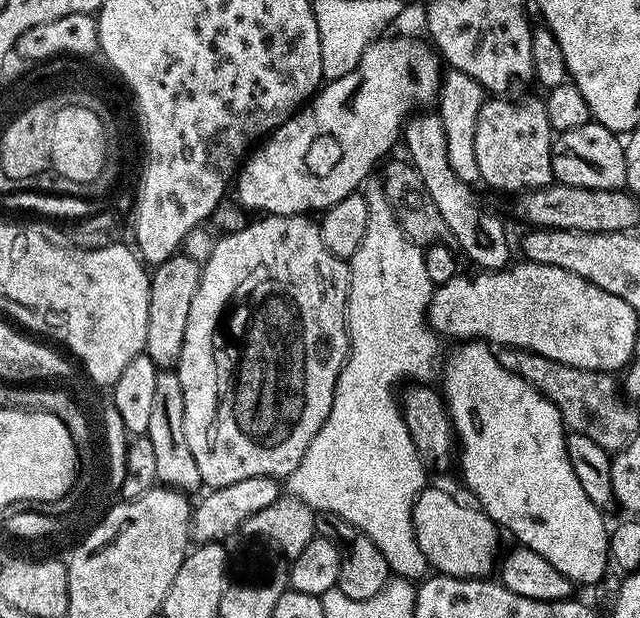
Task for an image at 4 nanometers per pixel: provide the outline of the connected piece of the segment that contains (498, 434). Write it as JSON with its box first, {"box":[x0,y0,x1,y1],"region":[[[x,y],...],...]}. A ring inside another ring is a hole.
{"box":[441,341,609,587],"region":[[[464,341],[454,347],[456,349],[448,357],[446,354],[441,365],[441,392],[457,438],[457,469],[459,465],[468,491],[475,493],[478,508],[500,530],[507,532],[508,529],[522,548],[537,551],[541,559],[549,559],[549,563],[576,586],[594,587],[609,573],[609,525],[603,522],[601,510],[585,495],[577,475],[573,475],[573,463],[569,463],[567,454],[568,430],[557,407],[553,407],[545,395],[534,392],[528,381],[505,368],[502,360],[495,358],[496,350],[490,344]]]}

